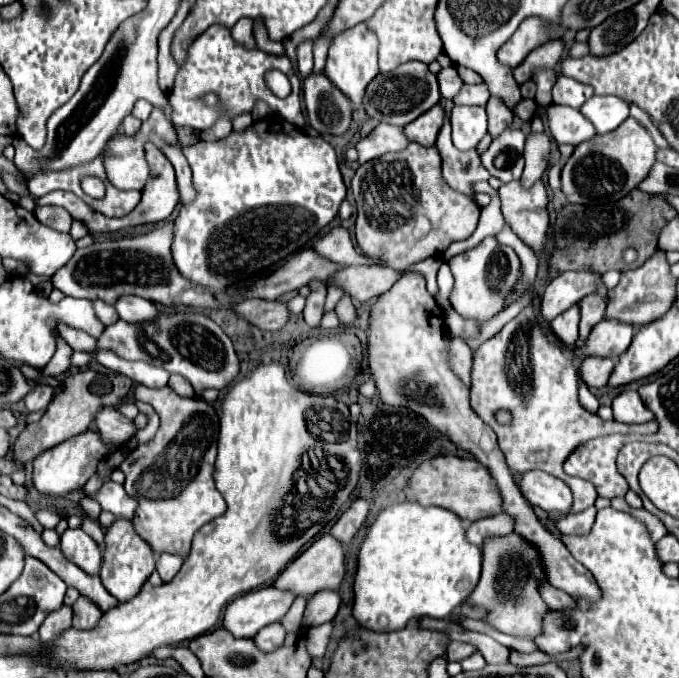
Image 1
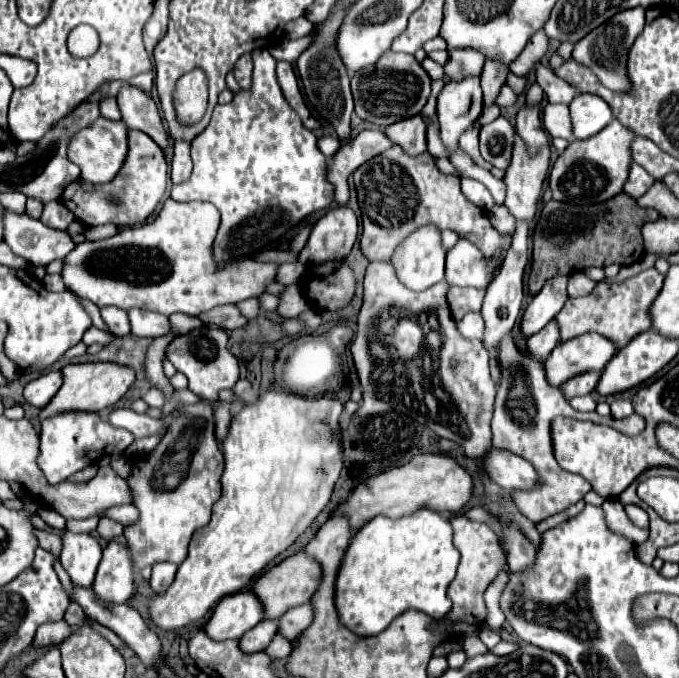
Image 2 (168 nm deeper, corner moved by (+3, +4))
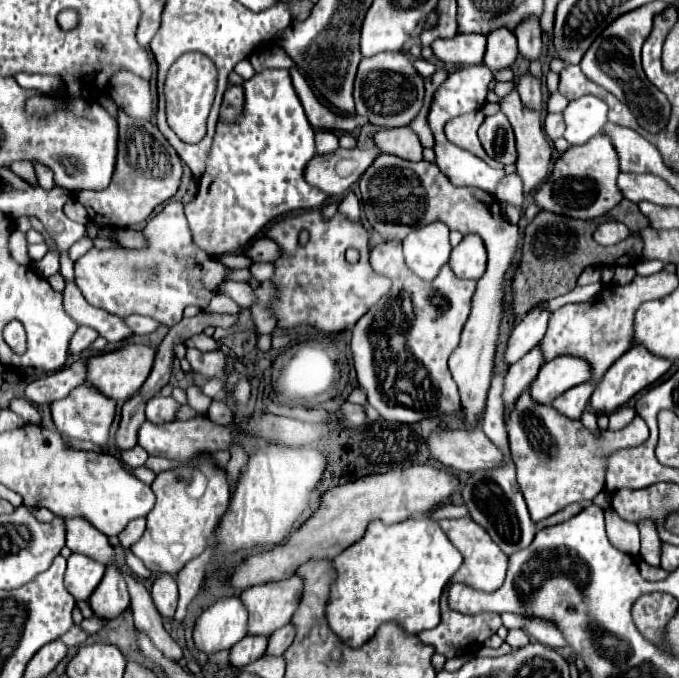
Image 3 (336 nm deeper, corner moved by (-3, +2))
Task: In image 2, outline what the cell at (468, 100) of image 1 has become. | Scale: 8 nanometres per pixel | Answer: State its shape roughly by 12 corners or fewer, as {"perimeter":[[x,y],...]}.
{"perimeter":[[474,48],[448,52],[444,72],[450,80],[480,74],[484,56]]}

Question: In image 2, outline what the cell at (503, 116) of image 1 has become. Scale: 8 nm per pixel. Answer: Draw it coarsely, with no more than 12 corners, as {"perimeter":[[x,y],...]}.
{"perimeter":[[486,60],[482,78],[484,104],[494,104],[508,72],[504,64]]}

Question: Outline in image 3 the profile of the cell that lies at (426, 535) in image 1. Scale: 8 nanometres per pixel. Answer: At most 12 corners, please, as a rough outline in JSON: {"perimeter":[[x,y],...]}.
{"perimeter":[[374,520],[334,558],[328,624],[354,648],[440,624],[462,554],[436,520]]}

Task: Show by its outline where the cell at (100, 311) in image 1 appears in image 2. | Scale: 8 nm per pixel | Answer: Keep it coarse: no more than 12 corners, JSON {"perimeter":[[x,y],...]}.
{"perimeter":[[106,306],[102,320],[118,336],[130,334],[126,310]]}

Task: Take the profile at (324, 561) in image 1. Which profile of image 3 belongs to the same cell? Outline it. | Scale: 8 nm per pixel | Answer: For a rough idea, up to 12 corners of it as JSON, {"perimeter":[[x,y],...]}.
{"perimeter":[[298,574],[246,588],[248,632],[270,636],[298,608]]}

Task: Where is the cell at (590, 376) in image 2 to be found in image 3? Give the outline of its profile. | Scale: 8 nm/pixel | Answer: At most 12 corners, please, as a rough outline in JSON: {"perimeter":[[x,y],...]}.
{"perimeter":[[596,382],[578,384],[552,402],[568,418],[580,418]]}

